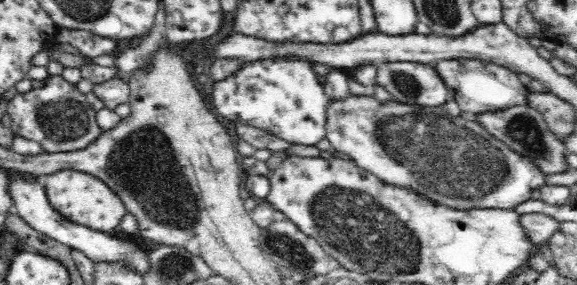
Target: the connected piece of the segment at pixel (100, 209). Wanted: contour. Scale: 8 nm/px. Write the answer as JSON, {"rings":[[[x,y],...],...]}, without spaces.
{"rings":[[[59,169],[43,177],[43,186],[48,200],[61,216],[96,230],[119,232],[119,224],[129,213],[122,197],[107,182],[83,170]]]}

